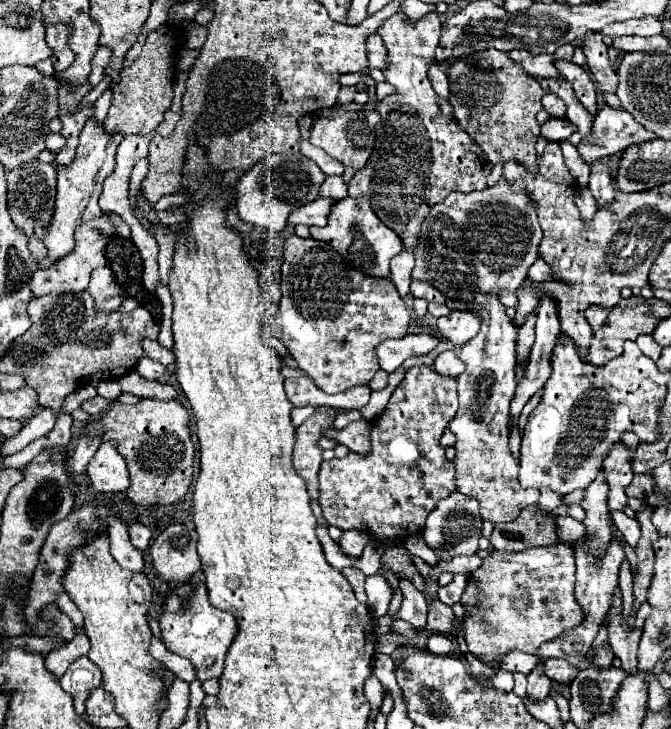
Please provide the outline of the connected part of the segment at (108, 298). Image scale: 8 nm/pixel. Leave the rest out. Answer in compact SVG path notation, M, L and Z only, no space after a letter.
M99 267L91 273L89 295L95 301L97 313L117 311L121 305L121 297L117 297L117 285L113 285L113 271L109 267Z

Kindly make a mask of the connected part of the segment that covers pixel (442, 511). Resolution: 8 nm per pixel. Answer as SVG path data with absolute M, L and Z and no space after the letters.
M453 493L453 497L447 497L433 509L427 517L423 539L425 543L437 551L439 559L451 559L457 555L475 555L477 553L477 541L481 537L481 517L479 517L479 503L473 497L465 497L461 493Z

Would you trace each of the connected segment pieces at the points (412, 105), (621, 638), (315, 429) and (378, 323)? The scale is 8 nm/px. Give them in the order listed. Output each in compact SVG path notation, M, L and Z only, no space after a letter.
M403 11L395 13L393 17L385 19L385 23L377 29L381 35L385 47L387 47L387 69L383 69L383 75L387 83L397 87L397 93L381 99L375 109L381 115L381 121L377 125L377 145L361 173L355 173L355 177L349 181L349 195L351 197L365 197L371 203L371 209L375 215L397 235L401 235L405 249L413 247L419 237L419 225L427 217L429 209L443 201L449 191L479 191L483 181L483 189L487 187L487 175L491 173L491 167L485 153L481 153L479 145L469 137L469 133L457 123L453 117L453 109L449 103L441 101L437 93L433 93L431 81L429 81L429 65L435 63L435 47L439 43L441 31L441 19L437 11L427 13L419 21L411 21Z
M621 591L615 593L613 605L609 609L609 645L613 653L621 659L621 668L627 673L637 673L637 652L641 639L641 629L629 629L621 619Z
M315 413L297 429L297 441L295 441L295 451L293 451L293 467L295 471L307 481L307 491L313 501L319 499L319 479L317 471L321 465L321 449L317 447L317 441L321 437L321 431L331 427L327 417L321 417Z
M297 235L285 241L285 261L281 275L281 303L279 313L273 319L273 331L285 343L299 369L303 369L315 381L315 385L329 394L347 391L355 385L369 385L379 371L375 359L375 347L389 337L403 337L409 327L409 311L399 297L393 281L377 281L357 273L339 253L333 253L327 245L319 245L315 239L301 239Z

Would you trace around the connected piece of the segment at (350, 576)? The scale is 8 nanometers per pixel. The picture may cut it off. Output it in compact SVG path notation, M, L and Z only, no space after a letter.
M345 567L341 573L343 573L345 579L353 585L357 599L359 599L361 603L367 603L367 595L365 595L365 575L363 575L357 567Z

